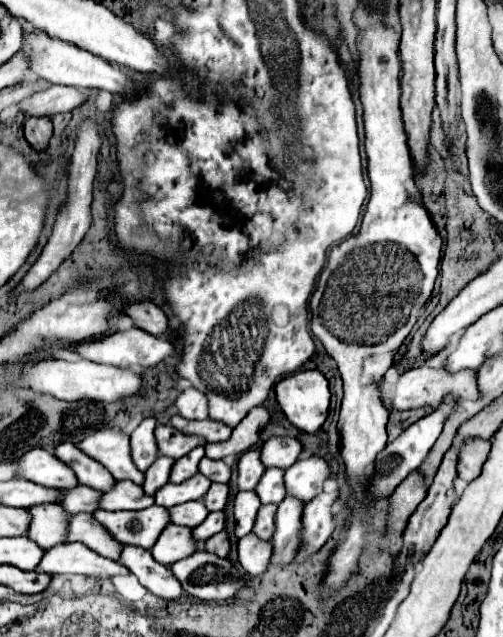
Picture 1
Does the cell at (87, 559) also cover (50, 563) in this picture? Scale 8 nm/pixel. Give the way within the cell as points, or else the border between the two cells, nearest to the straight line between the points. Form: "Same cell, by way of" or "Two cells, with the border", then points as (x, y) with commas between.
Same cell, by way of (69, 555)

